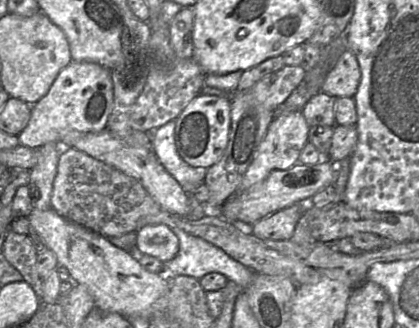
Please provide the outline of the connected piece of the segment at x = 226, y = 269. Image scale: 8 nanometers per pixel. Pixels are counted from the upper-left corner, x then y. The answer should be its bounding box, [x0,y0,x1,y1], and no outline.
[165,227,256,289]

